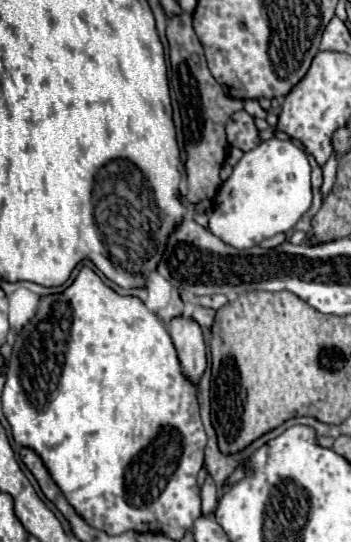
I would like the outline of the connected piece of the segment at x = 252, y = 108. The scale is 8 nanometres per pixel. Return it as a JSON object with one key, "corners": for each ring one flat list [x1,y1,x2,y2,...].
{"corners":[[247,99,244,101,244,110,252,115,254,118,263,118,267,117,267,112,260,106,258,100,256,99]]}

